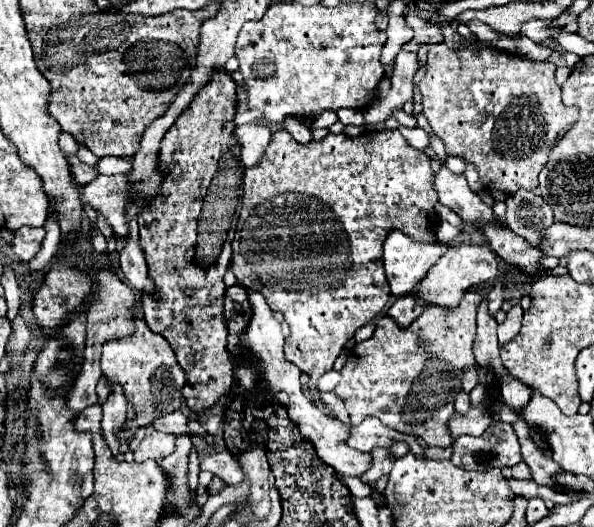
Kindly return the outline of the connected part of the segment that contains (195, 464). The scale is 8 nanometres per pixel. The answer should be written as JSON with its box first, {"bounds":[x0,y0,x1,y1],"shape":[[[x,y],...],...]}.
{"bounds":[189,447,200,496],"shape":[[[192,447],[191,453],[189,455],[189,489],[195,496],[195,492],[198,488],[198,476],[200,473],[200,465],[198,453],[194,447]]]}

